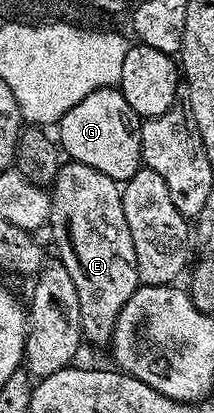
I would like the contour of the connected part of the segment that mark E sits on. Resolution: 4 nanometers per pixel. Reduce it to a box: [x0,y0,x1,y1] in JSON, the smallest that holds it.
[50,161,141,348]

